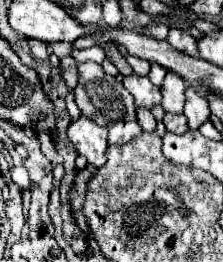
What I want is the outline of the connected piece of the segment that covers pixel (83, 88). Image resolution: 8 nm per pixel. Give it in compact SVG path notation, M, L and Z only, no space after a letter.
M93 61L79 65L79 85L75 87L75 101L77 101L83 115L93 119L101 127L107 127L109 145L129 143L135 135L141 133L131 93L123 87L123 83L117 81L117 77L103 73L101 65L97 65Z

